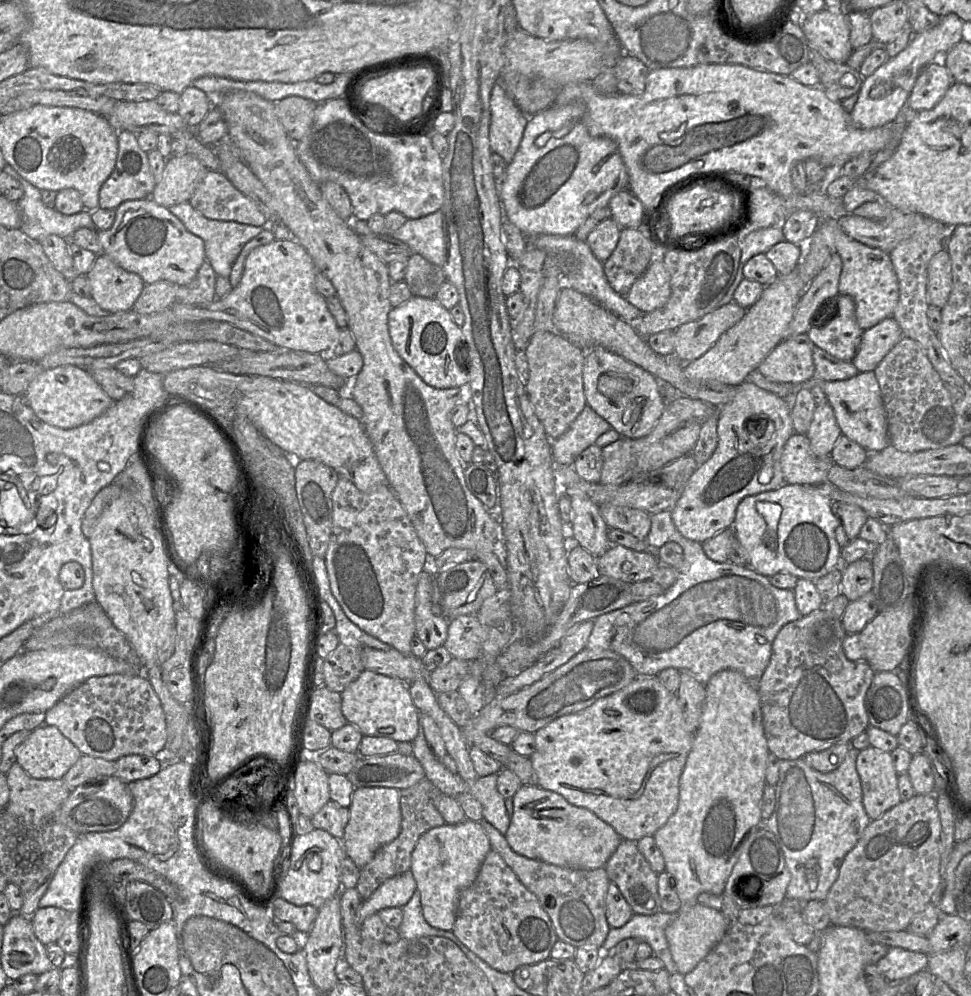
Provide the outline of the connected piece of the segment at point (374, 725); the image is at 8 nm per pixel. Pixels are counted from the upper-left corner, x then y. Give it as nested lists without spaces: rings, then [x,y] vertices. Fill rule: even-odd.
[[[364,669],[341,692],[342,714],[363,736],[381,736],[397,742],[412,742],[418,732],[419,710],[409,693],[410,682]]]

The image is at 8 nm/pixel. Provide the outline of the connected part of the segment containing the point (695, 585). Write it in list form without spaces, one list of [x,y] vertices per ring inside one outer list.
[[[671,511],[650,515],[651,527],[645,538],[648,552],[657,557],[657,550],[667,542],[675,542],[683,549],[683,562],[676,569],[677,578],[665,591],[647,600],[631,604],[600,615],[593,620],[593,629],[586,648],[604,649],[623,656],[638,676],[657,676],[662,670],[675,668],[691,673],[706,685],[719,671],[740,672],[748,683],[758,691],[762,675],[769,664],[772,644],[779,630],[787,623],[802,617],[799,613],[794,591],[773,586],[769,578],[749,566],[739,566],[729,561],[718,563],[709,559],[699,542],[682,536],[674,525]]]

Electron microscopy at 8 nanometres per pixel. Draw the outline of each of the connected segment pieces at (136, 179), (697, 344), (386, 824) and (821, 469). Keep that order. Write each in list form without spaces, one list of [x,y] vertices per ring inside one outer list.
[[[127,130],[118,131],[116,164],[111,175],[100,189],[99,208],[116,209],[125,201],[149,198],[156,184],[148,155],[140,148],[137,135]]]
[[[732,301],[674,330],[674,354],[679,363],[690,363],[699,359],[745,314],[746,309]]]
[[[388,787],[355,788],[349,806],[349,818],[341,839],[345,855],[361,870],[383,845],[400,833],[401,810],[399,790]]]
[[[794,433],[785,443],[781,457],[784,483],[790,485],[821,485],[827,482],[827,476],[834,462],[830,457],[818,457],[811,448],[806,435]]]

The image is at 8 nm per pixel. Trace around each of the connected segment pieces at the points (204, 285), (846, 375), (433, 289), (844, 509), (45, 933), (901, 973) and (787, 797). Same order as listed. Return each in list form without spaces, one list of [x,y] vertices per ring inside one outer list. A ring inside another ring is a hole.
[[[208,261],[201,265],[195,278],[187,285],[177,287],[177,303],[209,304],[216,300],[217,275]]]
[[[818,347],[813,349],[813,362],[813,378],[823,381],[847,380],[859,373],[852,361],[839,360]]]
[[[412,254],[409,258],[404,280],[413,296],[425,298],[435,298],[446,281],[442,267],[432,264],[419,254]]]
[[[832,502],[831,509],[838,520],[835,539],[840,548],[843,548],[858,538],[868,516],[860,507],[843,502]]]
[[[59,907],[38,908],[31,917],[33,931],[44,945],[56,943],[71,921],[71,913]]]
[[[890,947],[888,953],[875,965],[889,980],[906,980],[913,974],[927,969],[929,955],[909,951],[900,947]]]
[[[850,742],[850,749],[848,750],[841,765],[835,770],[828,773],[821,773],[809,767],[805,763],[804,759],[779,760],[779,779],[776,785],[774,786],[775,790],[774,810],[772,812],[772,815],[767,820],[764,820],[762,823],[774,834],[784,853],[785,863],[790,873],[790,881],[786,889],[786,898],[789,900],[797,900],[804,903],[812,900],[824,901],[828,894],[829,889],[831,888],[831,886],[838,877],[839,869],[842,865],[844,857],[856,845],[858,840],[861,838],[864,830],[871,822],[863,806],[861,780],[856,769],[856,759],[859,752],[860,750],[851,747]]]

